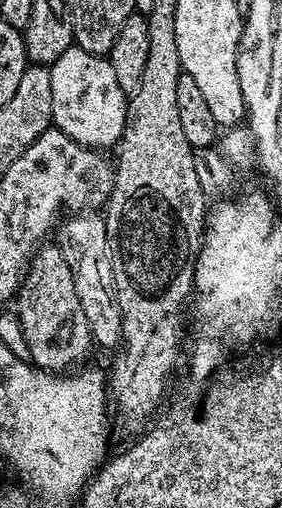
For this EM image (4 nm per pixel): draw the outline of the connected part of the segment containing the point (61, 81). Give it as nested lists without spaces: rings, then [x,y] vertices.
[[[77,45],[68,48],[55,63],[49,64],[52,77],[52,117],[53,126],[59,127],[72,141],[95,149],[113,148],[124,133],[126,124],[127,96],[122,94],[120,84],[116,82],[116,73],[112,73],[109,58],[93,55]]]

